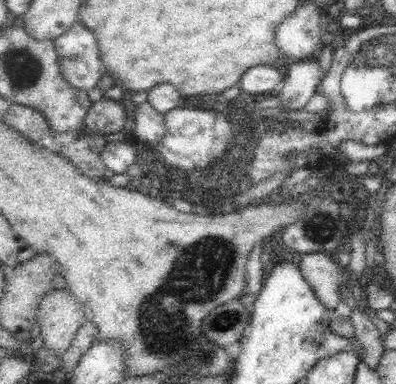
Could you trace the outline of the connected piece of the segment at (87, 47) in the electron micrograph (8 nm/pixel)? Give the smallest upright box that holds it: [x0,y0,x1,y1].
[54,21,104,91]

